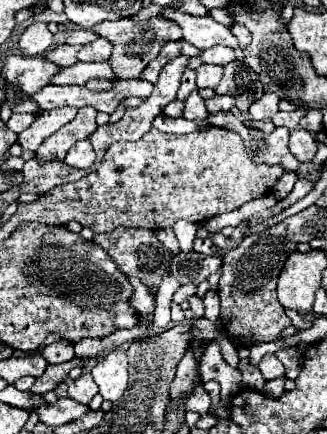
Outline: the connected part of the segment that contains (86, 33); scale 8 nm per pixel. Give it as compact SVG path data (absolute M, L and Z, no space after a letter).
M74 30L70 32L70 36L66 38L66 44L72 44L72 46L84 46L88 42L92 42L96 38L96 34L92 30Z

